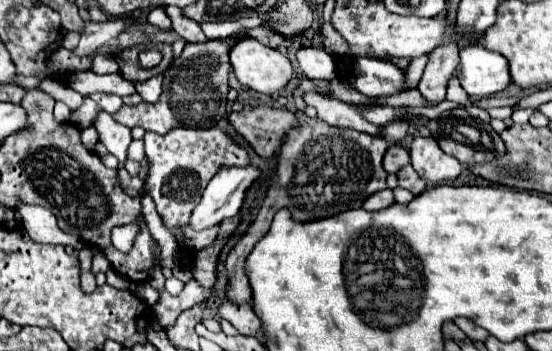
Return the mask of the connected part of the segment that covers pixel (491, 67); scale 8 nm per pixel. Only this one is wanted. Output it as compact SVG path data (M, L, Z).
M469 44L459 52L461 62L456 69L463 90L471 98L487 98L503 92L511 84L509 60L491 52L481 44Z

